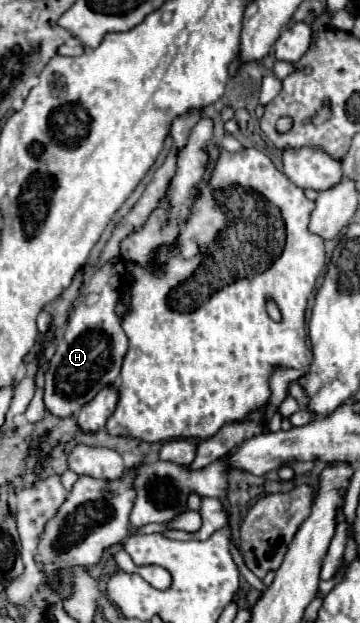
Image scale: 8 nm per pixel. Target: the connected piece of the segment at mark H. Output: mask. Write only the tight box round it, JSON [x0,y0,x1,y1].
[44,258,128,416]

